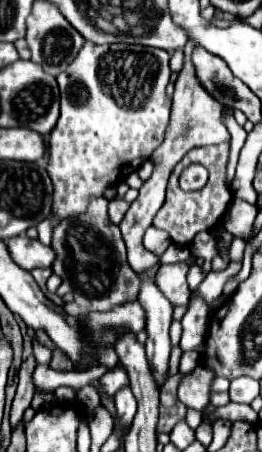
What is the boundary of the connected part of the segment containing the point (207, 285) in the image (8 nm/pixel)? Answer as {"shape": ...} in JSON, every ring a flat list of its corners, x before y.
{"shape":[[229,262,229,266,223,270,223,272,209,272,207,274,207,278,199,284,199,294,201,294,201,298,205,298,209,304,211,304,211,308,215,308,215,302,217,302,217,298,221,296,221,292,223,292,223,286,225,286,225,282,231,278,231,276,235,276,237,272,241,270,241,262]]}

